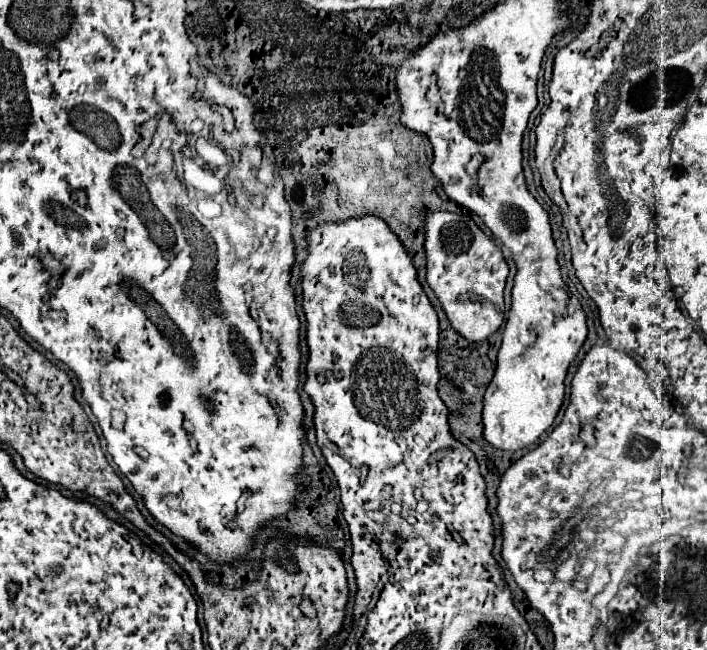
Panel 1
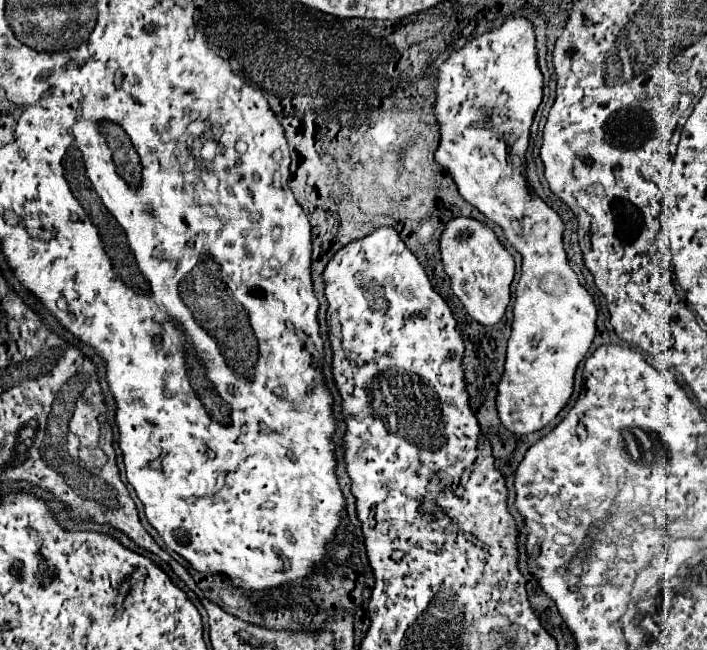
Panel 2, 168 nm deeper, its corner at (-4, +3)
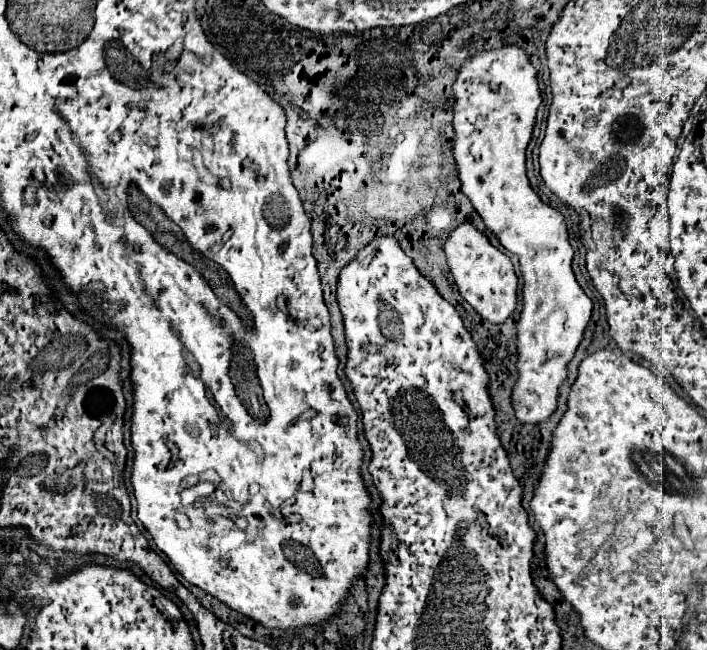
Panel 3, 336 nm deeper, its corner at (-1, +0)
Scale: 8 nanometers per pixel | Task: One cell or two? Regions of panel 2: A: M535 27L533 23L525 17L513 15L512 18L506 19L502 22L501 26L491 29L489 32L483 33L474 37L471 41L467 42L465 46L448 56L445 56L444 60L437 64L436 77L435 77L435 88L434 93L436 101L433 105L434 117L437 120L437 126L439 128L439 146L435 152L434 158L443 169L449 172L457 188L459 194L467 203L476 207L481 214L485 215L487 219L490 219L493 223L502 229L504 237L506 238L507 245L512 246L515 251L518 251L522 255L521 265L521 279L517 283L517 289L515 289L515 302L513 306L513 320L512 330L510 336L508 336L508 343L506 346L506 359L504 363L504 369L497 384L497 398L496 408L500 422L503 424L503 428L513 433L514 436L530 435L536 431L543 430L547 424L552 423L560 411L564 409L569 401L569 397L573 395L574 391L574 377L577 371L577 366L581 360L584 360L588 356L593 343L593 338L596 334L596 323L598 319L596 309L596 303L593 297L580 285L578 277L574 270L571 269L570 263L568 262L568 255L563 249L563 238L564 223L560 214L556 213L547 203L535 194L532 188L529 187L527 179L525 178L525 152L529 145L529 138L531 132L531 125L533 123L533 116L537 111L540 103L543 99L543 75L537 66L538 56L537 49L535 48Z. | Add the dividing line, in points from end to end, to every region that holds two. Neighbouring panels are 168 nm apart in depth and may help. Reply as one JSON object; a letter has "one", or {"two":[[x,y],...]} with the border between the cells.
{"A":"one"}

